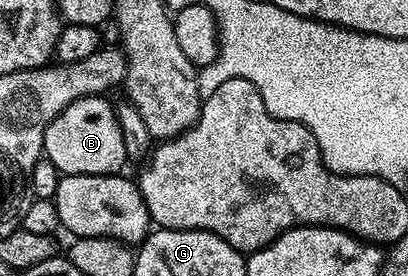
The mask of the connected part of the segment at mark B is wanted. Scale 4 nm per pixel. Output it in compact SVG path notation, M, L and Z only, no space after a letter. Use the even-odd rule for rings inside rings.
M102 95L93 97L81 97L72 102L64 111L56 115L48 123L44 131L44 143L42 152L45 160L48 160L57 167L59 174L62 175L114 175L119 172L122 164L127 164L124 147L124 138L121 135L121 127L115 113L115 106L106 102L107 98Z

